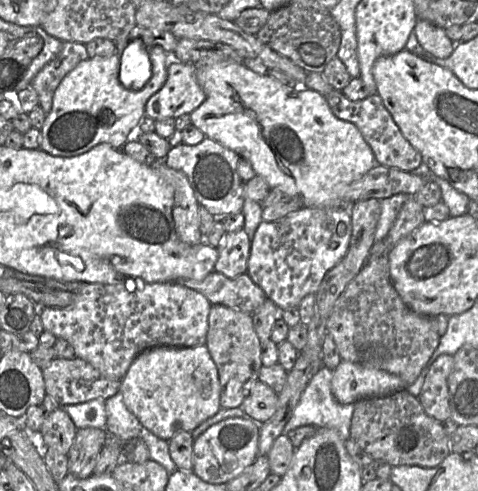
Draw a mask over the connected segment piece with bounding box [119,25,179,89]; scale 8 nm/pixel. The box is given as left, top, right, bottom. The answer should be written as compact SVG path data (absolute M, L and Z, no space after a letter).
M136 25L129 33L127 47L120 57L119 81L128 89L141 87L151 76L149 49L160 46L167 53L176 49L178 40L172 33Z

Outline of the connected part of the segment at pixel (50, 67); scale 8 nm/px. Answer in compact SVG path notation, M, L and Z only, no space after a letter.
M63 42L58 54L49 61L32 79L30 87L33 88L39 98L39 106L48 114L52 108L53 95L62 79L72 71L80 62L89 59L86 46L77 42Z

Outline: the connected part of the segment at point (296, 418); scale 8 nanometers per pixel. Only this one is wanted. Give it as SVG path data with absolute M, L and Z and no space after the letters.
M322 366L311 378L282 434L300 426L311 425L334 429L344 441L350 438L354 404L341 404L334 398L331 392L333 373L334 370Z

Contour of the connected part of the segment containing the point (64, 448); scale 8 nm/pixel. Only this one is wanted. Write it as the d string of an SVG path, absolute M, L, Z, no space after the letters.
M61 407L54 410L43 422L40 433L44 444L61 454L68 455L77 428Z

